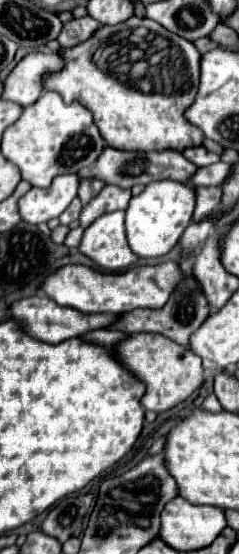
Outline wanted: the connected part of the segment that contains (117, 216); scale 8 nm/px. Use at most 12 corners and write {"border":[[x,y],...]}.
{"border":[[124,211],[98,217],[78,247],[108,271],[128,269]]}

